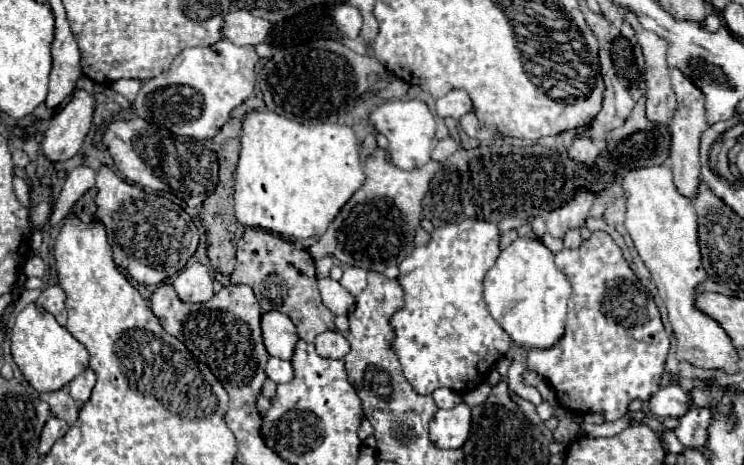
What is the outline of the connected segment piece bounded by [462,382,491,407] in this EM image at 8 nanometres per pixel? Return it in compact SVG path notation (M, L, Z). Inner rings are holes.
M486 382L481 383L481 385L477 385L475 389L471 389L469 393L465 393L462 396L463 401L467 403L470 407L474 407L475 405L480 405L481 403L485 402L485 399L491 393L491 386L488 385Z

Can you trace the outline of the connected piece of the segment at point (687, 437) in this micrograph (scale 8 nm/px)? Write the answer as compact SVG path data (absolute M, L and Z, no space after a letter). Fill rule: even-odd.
M691 407L681 419L679 427L673 429L677 439L685 447L703 447L707 443L707 429L711 423L711 409L709 407Z

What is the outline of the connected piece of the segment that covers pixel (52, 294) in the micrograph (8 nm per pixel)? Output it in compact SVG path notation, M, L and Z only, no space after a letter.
M53 285L53 287L47 287L39 299L37 299L37 305L41 305L45 311L49 311L59 325L65 325L67 323L67 311L65 311L65 291L59 287L59 285Z

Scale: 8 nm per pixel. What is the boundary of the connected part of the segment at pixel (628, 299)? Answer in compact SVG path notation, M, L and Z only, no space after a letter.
M595 231L579 249L563 249L555 255L555 265L573 287L563 337L549 349L529 349L527 369L543 375L557 393L559 405L573 415L597 413L605 421L617 421L629 413L633 399L647 401L661 383L669 353L669 335L663 329L653 295L629 269L617 243L603 231Z

